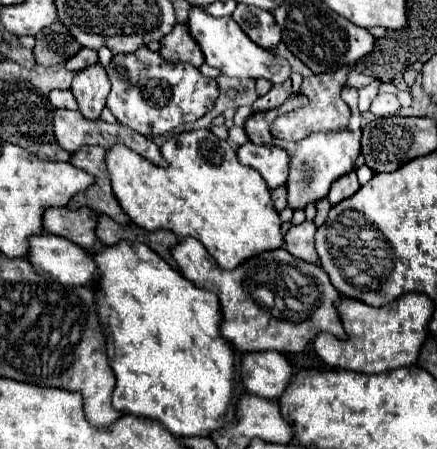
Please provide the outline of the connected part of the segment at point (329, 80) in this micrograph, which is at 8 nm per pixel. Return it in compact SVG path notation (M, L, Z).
M338 70L332 74L320 74L320 76L310 76L304 78L302 82L302 94L310 98L310 104L300 108L300 110L292 110L281 115L272 122L270 132L274 138L282 138L282 140L302 140L314 132L332 132L332 130L344 130L348 126L350 120L350 110L346 106L346 102L340 98L342 86L346 82L346 70Z

